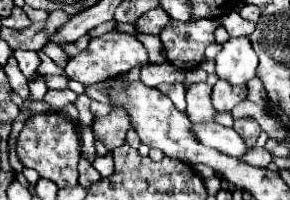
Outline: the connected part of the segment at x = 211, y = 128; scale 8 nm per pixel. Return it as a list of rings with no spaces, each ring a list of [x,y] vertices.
[[[206,122],[206,124],[192,124],[192,132],[204,146],[216,148],[226,156],[242,158],[248,152],[244,140],[238,136],[238,132],[234,132],[234,128],[226,128],[216,122]]]

